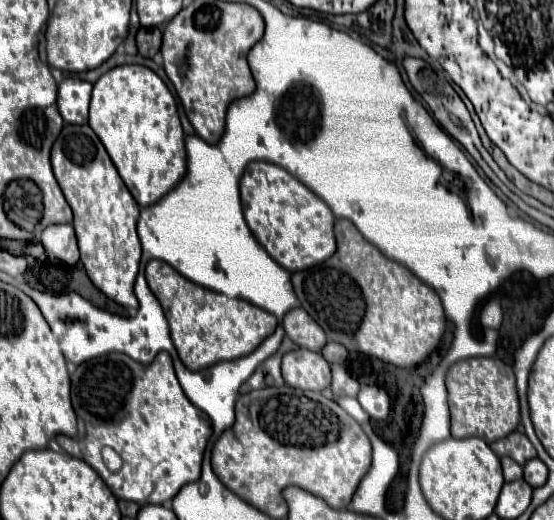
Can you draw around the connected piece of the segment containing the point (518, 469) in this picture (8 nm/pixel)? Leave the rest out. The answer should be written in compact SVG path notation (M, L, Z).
M502 457L500 463L502 463L502 471L504 471L504 479L506 479L506 481L522 479L522 475L524 475L522 465L518 465L516 461L512 461L510 457Z

